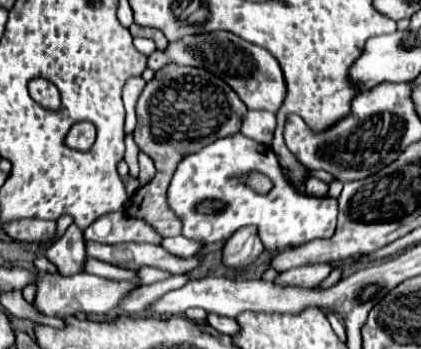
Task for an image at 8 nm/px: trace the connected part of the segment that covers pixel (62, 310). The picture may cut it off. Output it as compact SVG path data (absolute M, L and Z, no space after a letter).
M140 267L136 271L136 277L140 281L132 283L132 281L110 281L110 279L102 279L102 277L94 277L94 275L86 275L86 273L76 273L70 277L62 277L62 275L40 275L38 279L38 295L34 301L34 307L44 313L44 315L52 315L52 317L60 317L64 319L66 315L78 315L78 313L88 313L88 315L104 315L112 309L116 309L120 305L120 301L132 293L134 289L142 287L142 285L152 285L158 281L164 281L170 277L168 271L156 269L156 267Z

